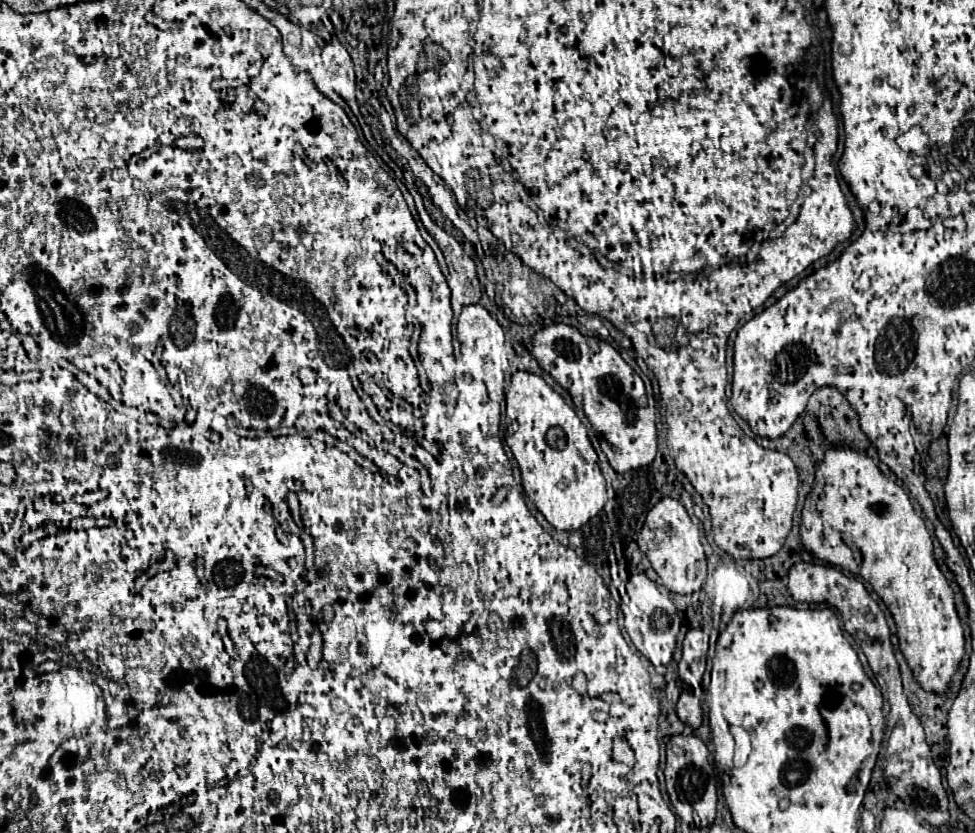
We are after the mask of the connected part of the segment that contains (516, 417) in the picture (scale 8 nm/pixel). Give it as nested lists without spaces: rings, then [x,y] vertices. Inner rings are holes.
[[[517,371],[513,375],[506,393],[505,423],[517,423],[517,427],[507,427],[507,445],[519,463],[525,495],[557,531],[575,531],[603,509],[607,503],[605,479],[601,475],[597,453],[589,441],[587,429],[577,413],[563,401],[563,397],[555,393],[541,377],[527,371]]]

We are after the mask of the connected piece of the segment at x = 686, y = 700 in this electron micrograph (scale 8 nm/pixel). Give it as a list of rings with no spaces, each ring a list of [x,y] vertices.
[[[681,693],[679,697],[679,703],[677,703],[677,715],[679,719],[691,727],[691,729],[697,729],[703,721],[703,713],[701,713],[701,703],[699,699],[693,695],[693,693]]]

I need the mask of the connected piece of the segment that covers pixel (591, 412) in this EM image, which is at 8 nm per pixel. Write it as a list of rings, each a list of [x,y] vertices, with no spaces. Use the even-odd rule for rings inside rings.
[[[559,323],[535,333],[533,357],[543,371],[569,391],[569,395],[581,397],[585,417],[599,439],[601,451],[617,473],[651,465],[657,453],[657,433],[655,415],[641,405],[641,401],[645,401],[645,385],[623,361],[619,351],[605,341],[597,341],[597,345],[599,349],[593,351],[589,337],[581,335],[575,327]]]

